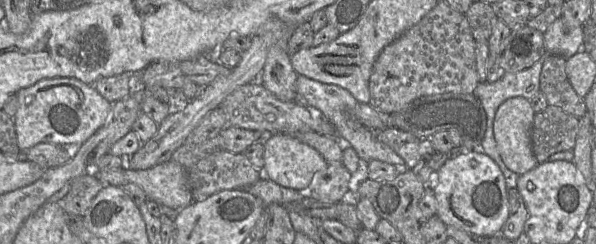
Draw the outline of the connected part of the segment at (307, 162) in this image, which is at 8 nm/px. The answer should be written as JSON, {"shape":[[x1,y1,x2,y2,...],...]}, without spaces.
{"shape":[[268,134,264,137,264,176,271,181,299,191,307,191,314,183,318,173,325,169,328,162,311,146,290,135]]}

